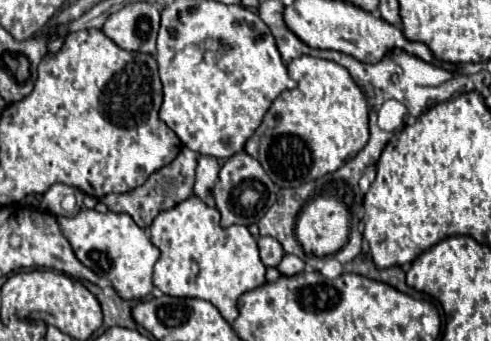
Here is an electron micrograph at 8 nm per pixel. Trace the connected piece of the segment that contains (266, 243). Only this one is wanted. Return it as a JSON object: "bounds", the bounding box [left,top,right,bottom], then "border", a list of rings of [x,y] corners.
{"bounds":[258,237,284,267],"border":[[[260,237],[258,239],[258,247],[260,247],[262,263],[266,267],[278,267],[280,265],[280,261],[284,257],[284,249],[274,237]]]}

